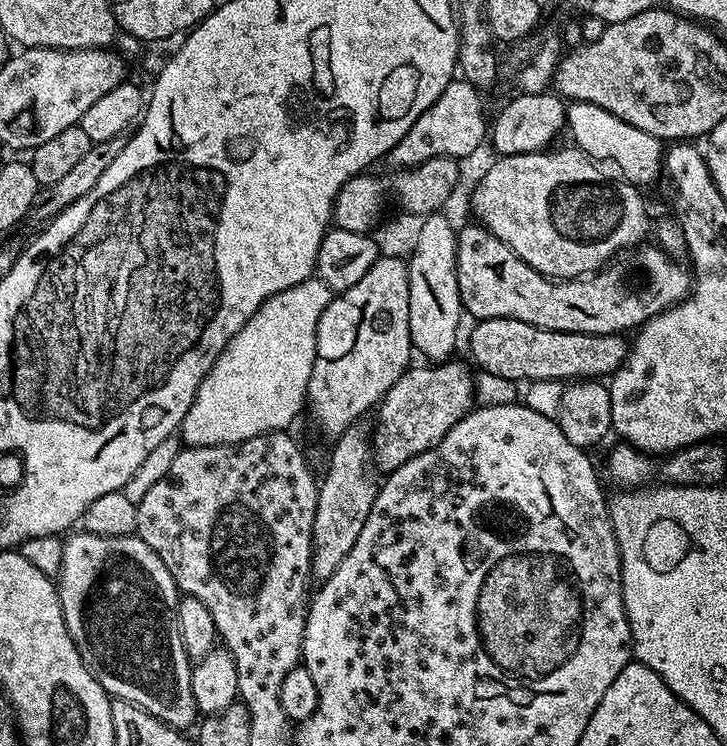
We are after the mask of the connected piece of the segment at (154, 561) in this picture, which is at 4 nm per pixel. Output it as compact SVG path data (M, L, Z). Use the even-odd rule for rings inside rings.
M85 530L76 531L64 540L58 591L66 630L70 638L74 638L82 662L108 691L109 697L137 704L171 728L188 730L192 723L192 727L197 723L198 713L194 690L190 690L192 664L178 630L178 589L170 570L166 570L162 558L158 558L158 554L154 554L154 550L135 534L103 536Z

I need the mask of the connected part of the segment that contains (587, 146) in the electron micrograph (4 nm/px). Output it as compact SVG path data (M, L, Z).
M571 101L565 109L565 123L572 134L575 147L594 162L612 160L622 172L627 183L644 188L663 171L663 141L620 120L606 110L584 101Z

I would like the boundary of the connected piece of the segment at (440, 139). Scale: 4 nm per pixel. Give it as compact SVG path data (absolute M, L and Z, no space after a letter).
M453 79L438 99L420 115L418 122L414 122L414 126L410 126L410 130L406 130L406 134L393 146L390 160L397 164L397 169L414 168L439 156L468 156L483 140L485 143L490 132L490 120L484 117L484 100L480 96L483 96L481 89L467 80Z

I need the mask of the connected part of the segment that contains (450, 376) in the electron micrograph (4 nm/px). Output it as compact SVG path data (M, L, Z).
M456 358L439 366L416 367L403 372L378 405L380 421L374 424L372 451L377 469L384 474L430 450L474 407L476 380L471 367L459 364Z

